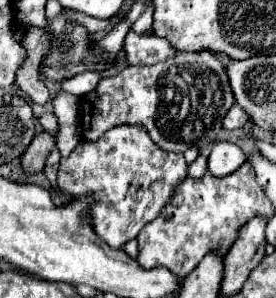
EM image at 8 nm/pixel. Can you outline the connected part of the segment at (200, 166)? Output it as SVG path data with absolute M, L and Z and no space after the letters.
M200 154L200 156L188 166L188 176L192 176L192 178L200 178L200 176L206 174L206 168L208 168L208 158Z

